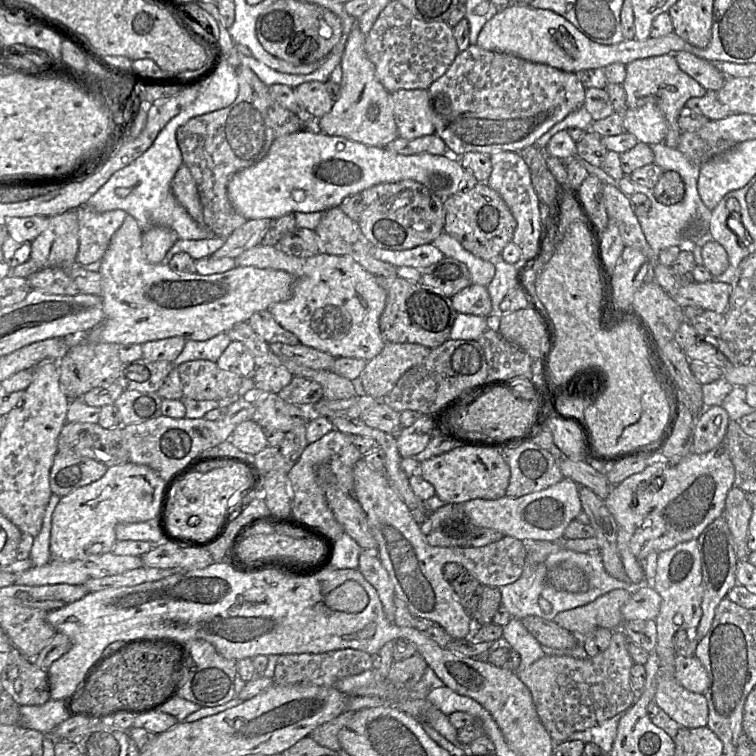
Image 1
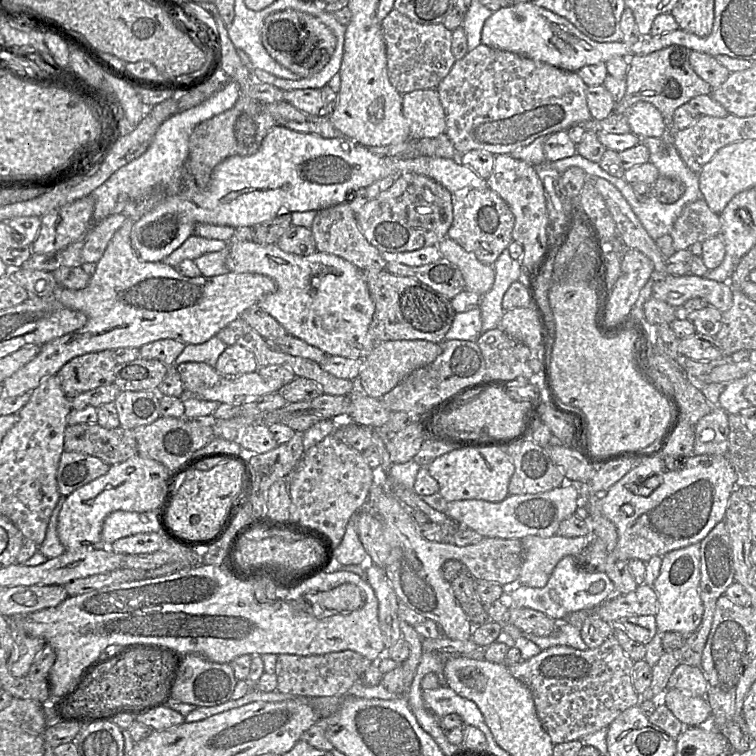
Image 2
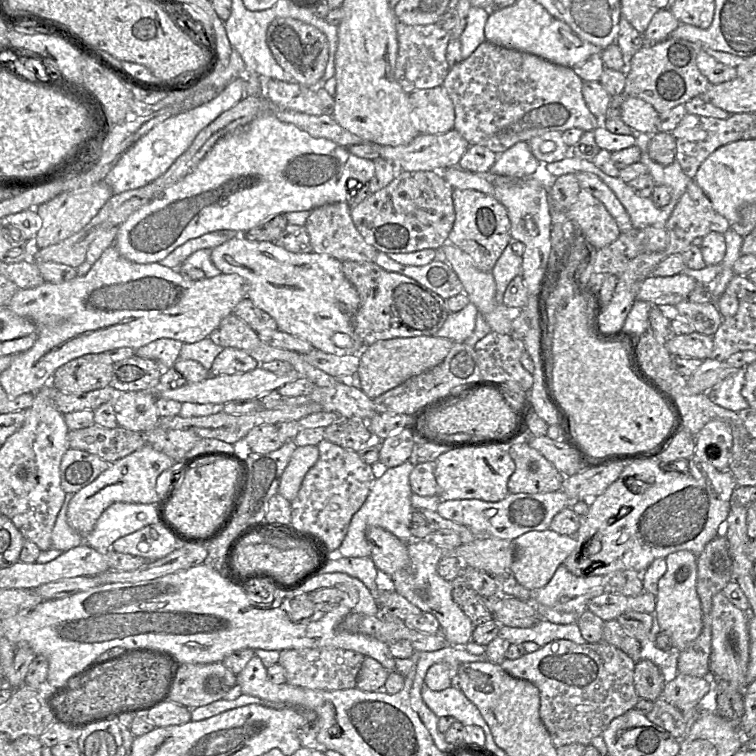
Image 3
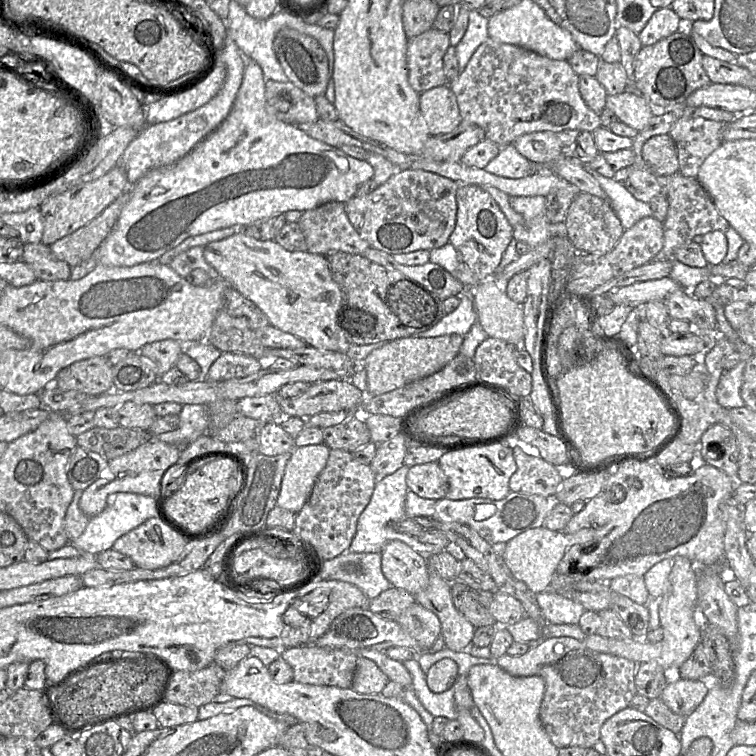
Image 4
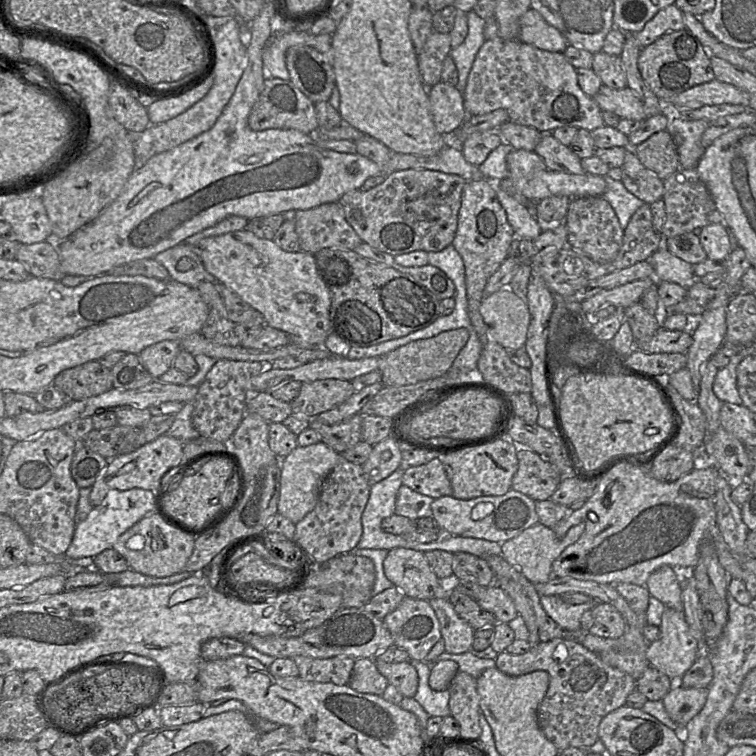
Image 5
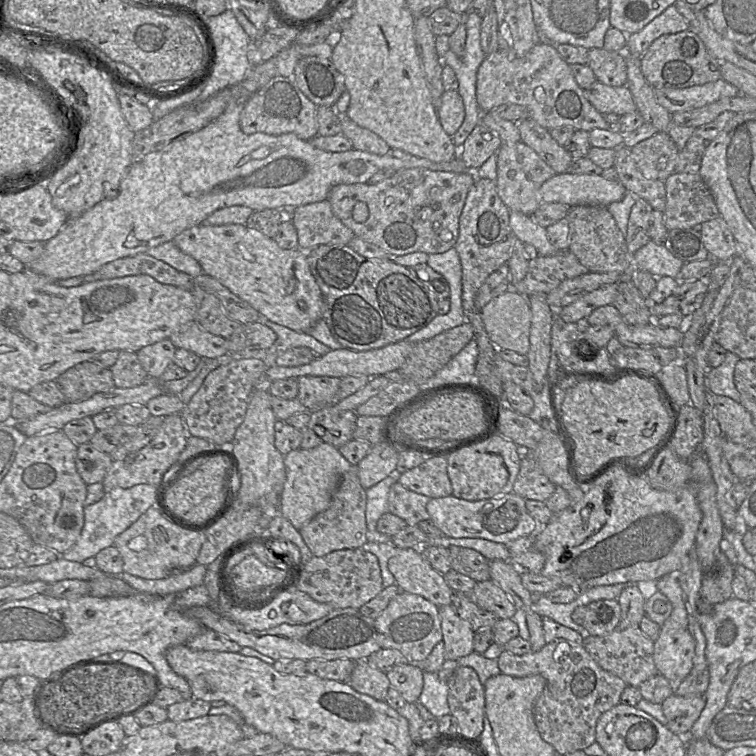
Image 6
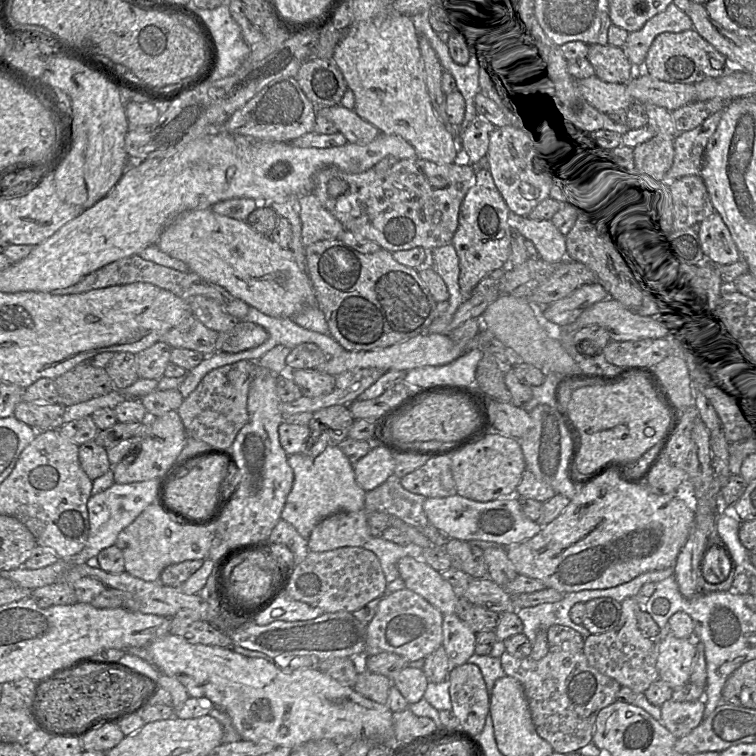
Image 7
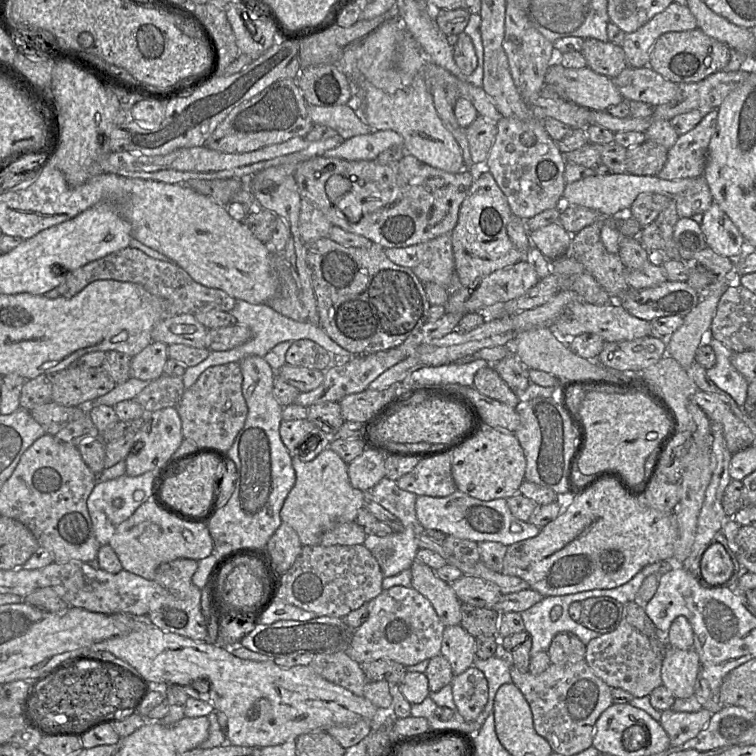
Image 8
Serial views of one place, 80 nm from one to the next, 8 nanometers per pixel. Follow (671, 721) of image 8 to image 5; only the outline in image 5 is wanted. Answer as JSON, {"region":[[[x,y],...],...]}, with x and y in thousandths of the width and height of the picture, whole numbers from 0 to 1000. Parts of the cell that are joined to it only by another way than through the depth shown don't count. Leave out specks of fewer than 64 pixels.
{"region":[[[893,903],[876,929],[885,948],[905,962],[927,940],[934,925],[935,910],[906,910]]]}

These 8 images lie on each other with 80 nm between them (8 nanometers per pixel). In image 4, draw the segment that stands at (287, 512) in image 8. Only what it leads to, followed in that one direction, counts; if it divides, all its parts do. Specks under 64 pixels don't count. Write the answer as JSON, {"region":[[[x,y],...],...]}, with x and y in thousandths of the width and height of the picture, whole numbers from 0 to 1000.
{"region":[[[429,586],[388,593],[376,622],[366,669],[389,680],[401,672],[433,614],[435,599],[437,593]]]}

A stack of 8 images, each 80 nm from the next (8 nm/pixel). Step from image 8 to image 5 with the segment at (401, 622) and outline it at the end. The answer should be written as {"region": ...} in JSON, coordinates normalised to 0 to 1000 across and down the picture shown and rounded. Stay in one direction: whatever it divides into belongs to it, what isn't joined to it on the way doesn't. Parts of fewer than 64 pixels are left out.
{"region":[[[536,788],[525,804],[508,816],[507,823],[520,841],[521,853],[534,858],[542,873],[561,874],[571,856],[585,844],[581,820],[565,794]]]}

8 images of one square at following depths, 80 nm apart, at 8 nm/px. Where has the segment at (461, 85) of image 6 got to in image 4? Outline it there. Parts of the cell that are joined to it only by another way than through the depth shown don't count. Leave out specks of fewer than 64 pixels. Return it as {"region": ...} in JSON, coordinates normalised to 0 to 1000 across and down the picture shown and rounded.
{"region":[[[632,13],[620,15],[618,40],[602,62],[607,98],[615,93],[631,63],[643,54],[646,49],[646,25],[639,22]]]}

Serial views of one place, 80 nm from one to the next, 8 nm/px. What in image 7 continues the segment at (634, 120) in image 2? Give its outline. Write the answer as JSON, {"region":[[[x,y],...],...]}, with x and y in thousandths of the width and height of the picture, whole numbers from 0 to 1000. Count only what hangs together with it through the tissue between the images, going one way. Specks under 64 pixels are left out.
{"region":[[[788,99],[762,104],[765,119],[772,131],[799,149],[819,144],[829,146],[837,135],[828,111],[804,110]]]}

